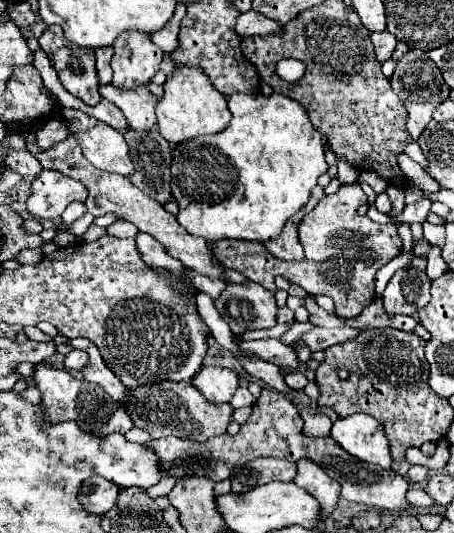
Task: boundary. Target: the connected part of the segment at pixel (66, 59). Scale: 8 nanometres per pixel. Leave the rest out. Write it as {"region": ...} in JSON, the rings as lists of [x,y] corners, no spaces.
{"region":[[[47,26],[47,30],[39,36],[39,46],[49,56],[51,64],[57,70],[57,76],[67,92],[71,92],[75,98],[83,100],[89,106],[99,104],[99,100],[101,100],[99,92],[97,92],[99,80],[97,80],[97,70],[95,70],[95,54],[91,48],[81,48],[81,46],[65,40],[61,26]]]}

